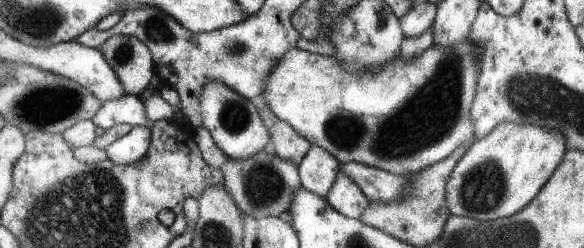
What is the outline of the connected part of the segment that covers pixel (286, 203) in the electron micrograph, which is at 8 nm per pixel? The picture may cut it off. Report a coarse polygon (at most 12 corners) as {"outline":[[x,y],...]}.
{"outline":[[195,129],[206,163],[258,220],[290,209],[302,187],[298,165],[271,149],[244,161]]}

